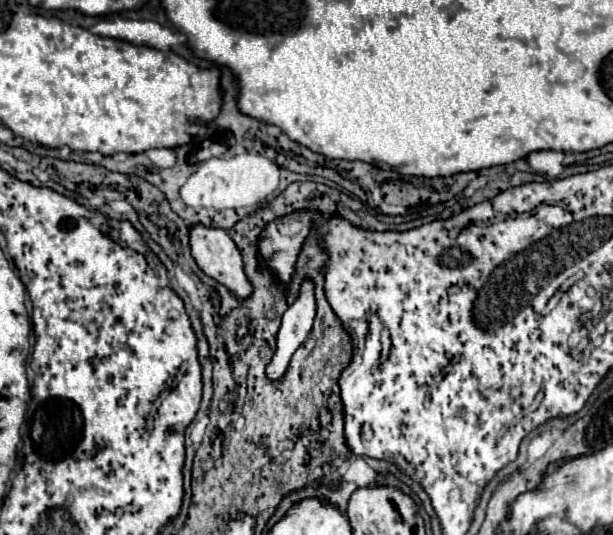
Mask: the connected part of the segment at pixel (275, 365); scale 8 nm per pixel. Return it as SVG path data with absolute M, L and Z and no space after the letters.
M304 284L304 294L300 294L300 298L292 304L292 308L288 308L282 316L282 324L276 336L276 350L270 358L270 364L266 366L266 378L270 382L284 380L292 354L300 348L300 342L306 340L312 328L312 320L316 314L314 310L316 310L316 302L312 294L312 286Z

